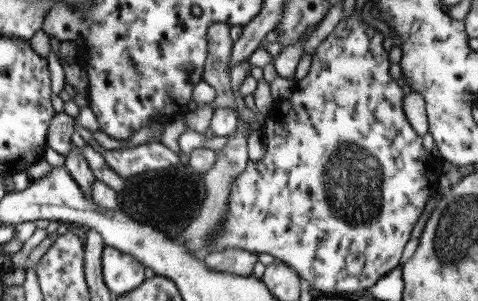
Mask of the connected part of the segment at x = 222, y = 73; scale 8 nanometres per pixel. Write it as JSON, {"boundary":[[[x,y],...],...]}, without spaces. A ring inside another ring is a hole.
{"boundary":[[[209,22],[205,32],[206,59],[202,81],[214,90],[215,98],[209,104],[213,110],[225,108],[236,110],[228,73],[233,43],[229,38],[229,28],[227,23]]]}

